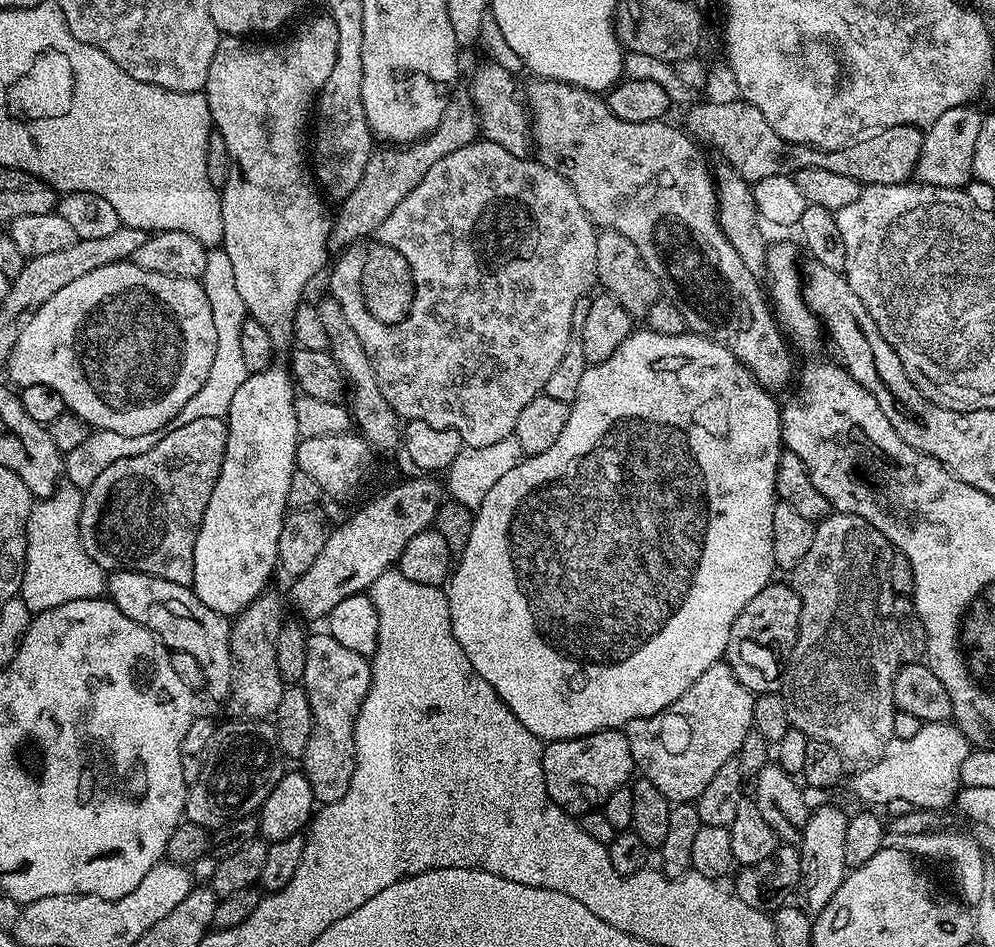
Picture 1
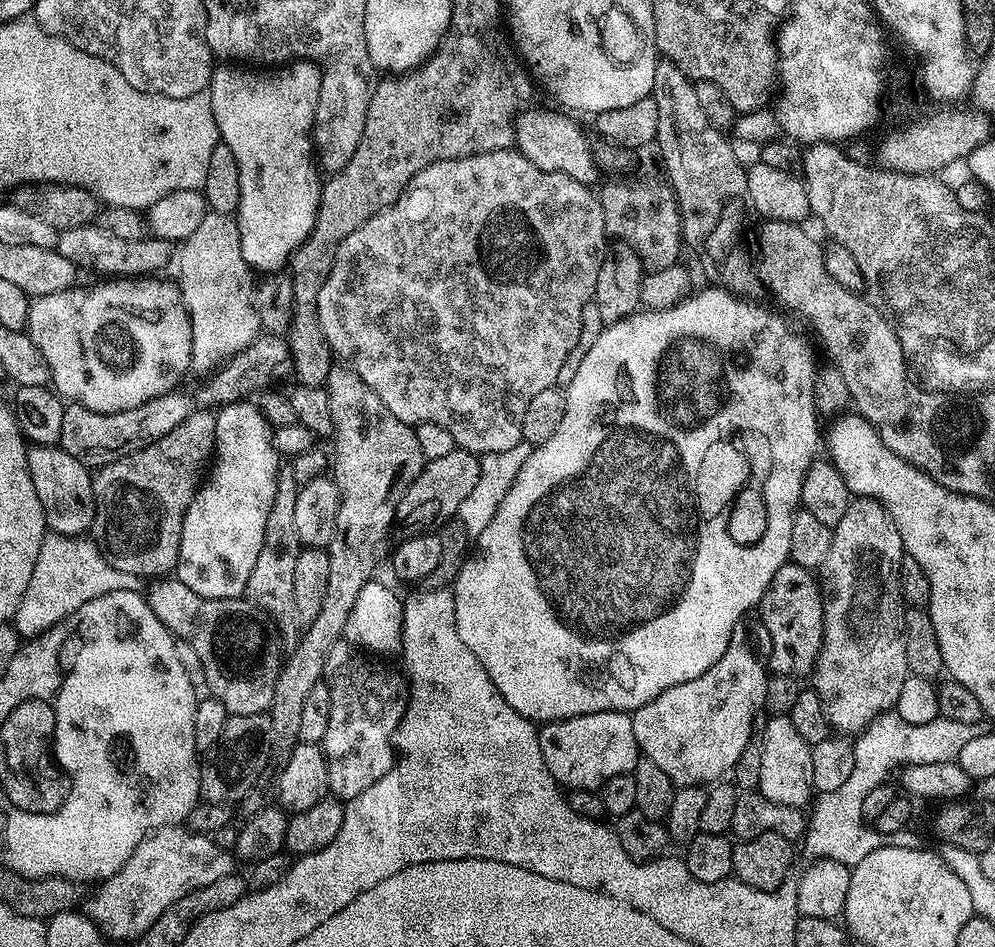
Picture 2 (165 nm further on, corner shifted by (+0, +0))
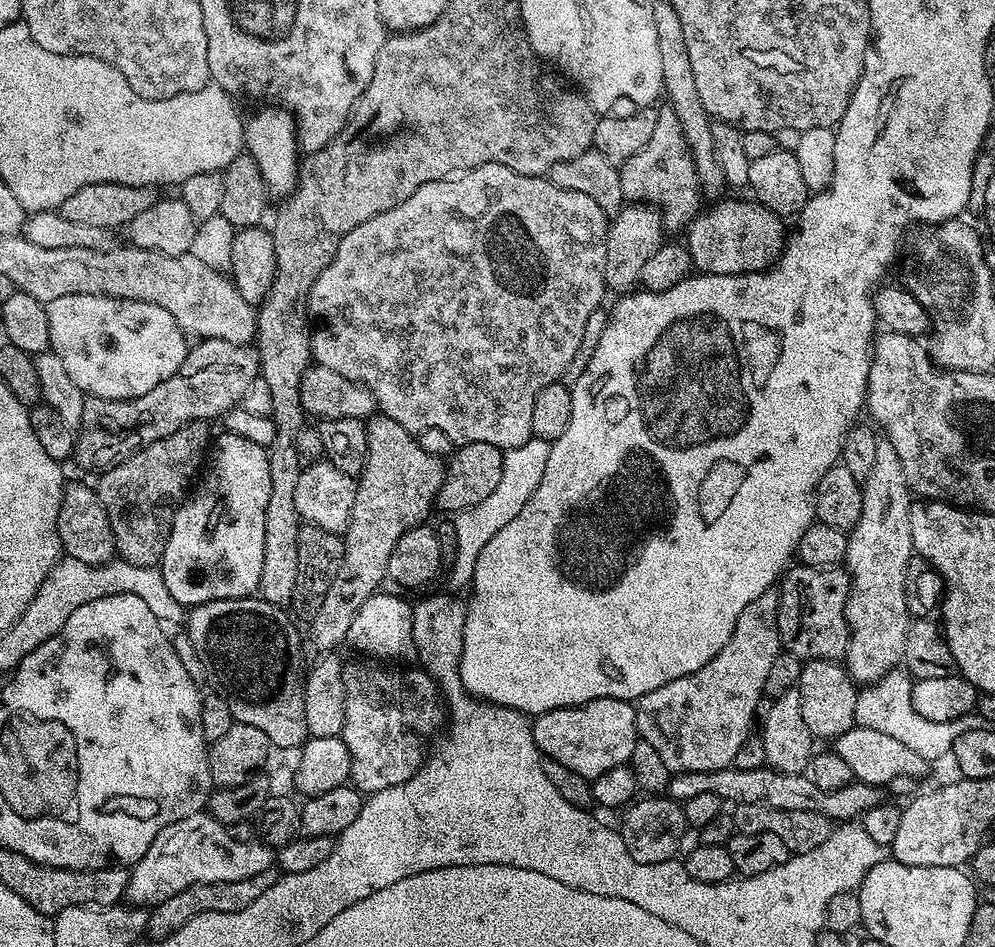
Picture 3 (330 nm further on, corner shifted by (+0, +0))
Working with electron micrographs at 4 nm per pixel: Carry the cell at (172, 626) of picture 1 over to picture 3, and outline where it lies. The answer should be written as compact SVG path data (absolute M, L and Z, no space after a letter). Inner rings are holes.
M255 595L197 604L187 613L186 631L202 658L202 666L220 695L226 698L237 724L258 726L269 745L299 749L309 738L304 717L304 697L292 677L288 659L300 648L302 636L292 632L283 607Z

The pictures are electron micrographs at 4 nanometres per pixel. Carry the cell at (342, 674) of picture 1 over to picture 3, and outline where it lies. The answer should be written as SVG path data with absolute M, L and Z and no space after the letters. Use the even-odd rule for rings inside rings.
M376 662L343 665L342 682L345 683L345 725L340 736L350 752L351 783L361 793L381 792L390 786L404 784L426 759L424 736L445 725L446 708L442 703L438 685L429 672L419 666L381 666Z

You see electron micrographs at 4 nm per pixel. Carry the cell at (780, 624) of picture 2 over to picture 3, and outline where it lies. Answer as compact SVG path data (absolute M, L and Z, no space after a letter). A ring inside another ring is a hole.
M789 567L778 581L780 604L776 607L776 625L783 651L802 662L843 661L848 649L848 623L844 611L849 587L848 574L843 567Z

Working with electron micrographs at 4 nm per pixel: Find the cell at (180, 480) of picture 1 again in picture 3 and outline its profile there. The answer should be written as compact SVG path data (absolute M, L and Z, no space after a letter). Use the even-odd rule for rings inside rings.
M203 420L183 424L174 430L174 434L166 434L166 438L150 442L134 455L127 456L122 463L99 473L100 481L95 481L94 487L110 518L110 530L119 559L147 568L159 565L170 538L174 514L201 475L210 448L208 428L209 425Z

